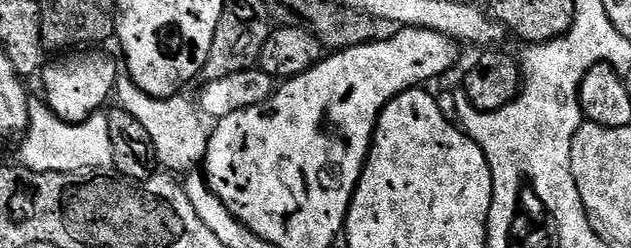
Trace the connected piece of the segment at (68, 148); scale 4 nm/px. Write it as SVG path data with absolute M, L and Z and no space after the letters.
M45 103L34 104L23 140L20 164L37 173L101 171L113 163L109 118L105 115L94 115L81 124L71 125L57 117Z

